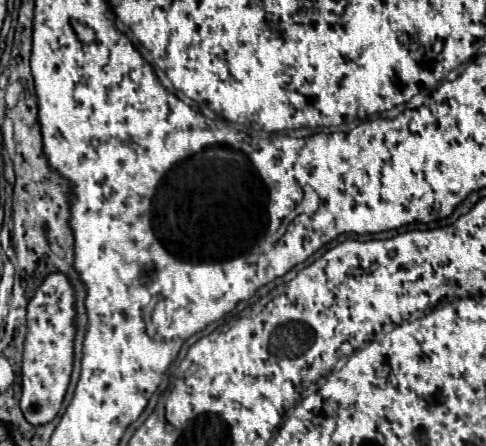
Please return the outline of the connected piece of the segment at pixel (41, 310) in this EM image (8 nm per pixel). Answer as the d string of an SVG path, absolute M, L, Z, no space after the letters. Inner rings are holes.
M48 274L28 304L28 334L24 342L20 408L26 420L34 426L48 424L60 412L70 382L76 338L74 302L76 298L68 278L64 278L64 274Z

